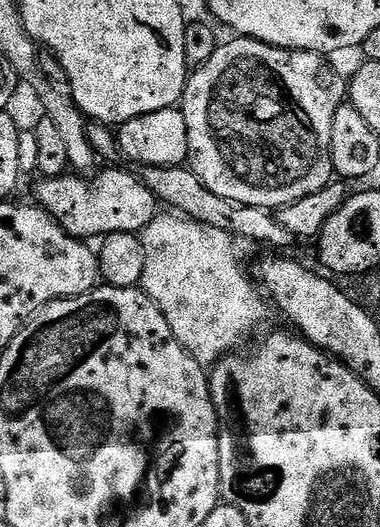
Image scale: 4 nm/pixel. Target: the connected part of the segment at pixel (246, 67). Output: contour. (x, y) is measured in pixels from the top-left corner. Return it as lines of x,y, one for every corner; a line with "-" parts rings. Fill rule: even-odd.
234,36
233,41
218,44
215,55
203,63
203,67
192,70
185,82
185,96
179,102
181,114
187,119
187,143
189,144
189,160
193,174
215,195
223,195
223,199
235,199
235,203
247,203
255,207
272,209
282,205
290,205
307,195
321,193
334,180
333,160
331,159
331,127
335,123
335,111
347,97
347,81
340,77
326,58
320,53
308,53
302,49
280,49
262,41
252,41
249,37

